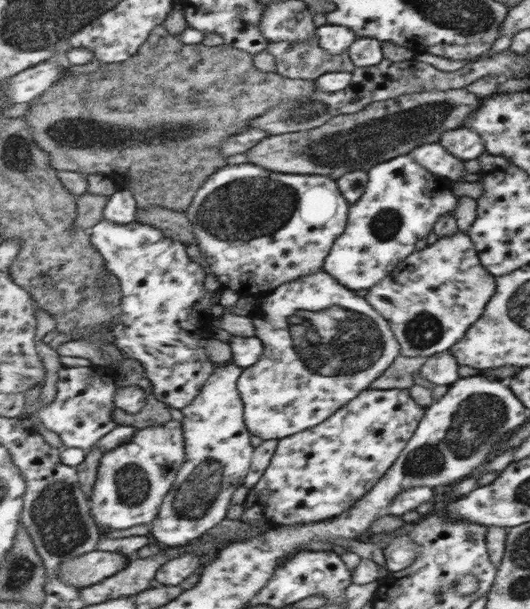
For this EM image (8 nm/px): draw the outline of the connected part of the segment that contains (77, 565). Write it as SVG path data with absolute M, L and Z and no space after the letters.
M95 551L65 562L60 578L83 588L93 586L103 579L117 575L129 561L137 559L137 552L126 555L113 551Z

